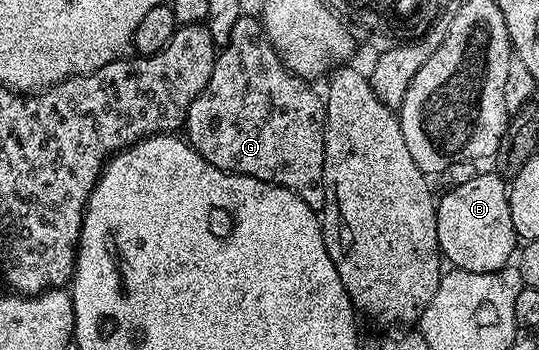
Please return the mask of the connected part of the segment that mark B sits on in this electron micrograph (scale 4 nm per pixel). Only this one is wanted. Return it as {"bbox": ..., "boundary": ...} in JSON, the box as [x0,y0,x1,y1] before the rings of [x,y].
{"bbox":[437,170,517,273],"boundary":[[[480,170],[473,181],[448,187],[438,196],[437,241],[442,258],[452,268],[469,273],[493,273],[508,266],[516,254],[517,236],[513,229],[513,213],[509,213],[508,180],[500,172]]]}

